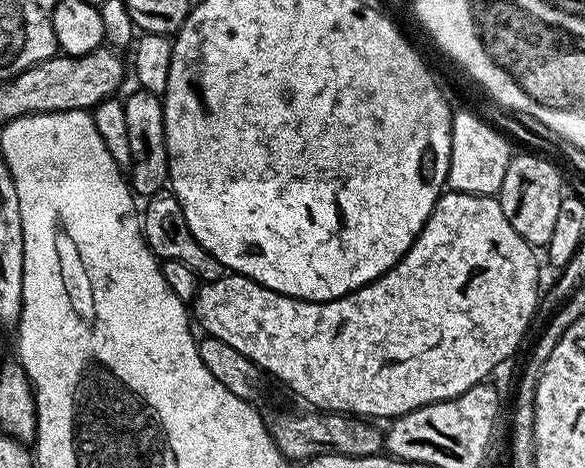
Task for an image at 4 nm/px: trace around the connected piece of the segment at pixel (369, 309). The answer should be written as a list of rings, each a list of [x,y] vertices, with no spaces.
[[[455,190],[445,191],[436,199],[436,209],[430,214],[430,218],[422,226],[422,230],[418,234],[418,238],[410,246],[410,250],[402,257],[393,268],[386,274],[382,274],[377,280],[372,280],[366,286],[362,286],[358,290],[354,290],[350,295],[343,296],[337,300],[296,300],[292,296],[283,296],[274,290],[270,290],[266,286],[262,286],[258,282],[254,282],[249,276],[242,276],[239,274],[225,274],[221,280],[210,280],[199,285],[196,299],[194,301],[194,316],[205,329],[203,330],[207,335],[214,338],[222,338],[222,342],[226,342],[226,346],[234,346],[234,350],[242,350],[242,354],[246,354],[246,358],[250,358],[260,367],[265,373],[268,372],[276,380],[281,380],[290,391],[296,396],[301,396],[305,400],[305,405],[311,406],[316,410],[323,410],[325,412],[342,412],[359,416],[361,418],[376,418],[372,416],[388,416],[387,418],[399,418],[404,416],[407,412],[413,412],[415,408],[421,408],[427,404],[437,404],[440,400],[453,400],[455,396],[461,396],[466,390],[470,390],[474,385],[489,379],[488,375],[519,346],[524,340],[524,335],[528,332],[528,323],[532,320],[532,315],[536,312],[536,299],[541,299],[542,293],[538,288],[538,256],[535,256],[533,245],[527,244],[516,233],[514,226],[510,226],[510,222],[506,222],[506,214],[502,214],[502,206],[496,196],[475,196],[474,194],[466,194],[465,192],[457,192]]]

